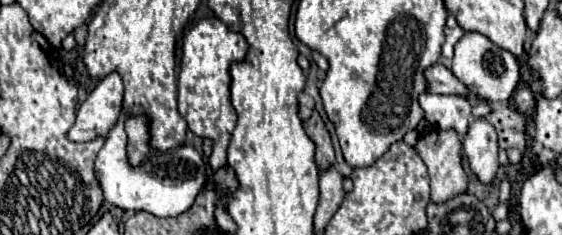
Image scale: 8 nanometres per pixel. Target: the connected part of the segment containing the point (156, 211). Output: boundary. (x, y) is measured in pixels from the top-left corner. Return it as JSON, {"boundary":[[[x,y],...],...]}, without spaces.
{"boundary":[[[122,108],[116,126],[108,132],[106,142],[94,162],[94,174],[100,182],[104,202],[114,204],[122,210],[146,210],[154,216],[178,216],[186,212],[206,180],[206,166],[200,154],[192,146],[180,146],[164,154],[154,154],[150,158],[150,164],[140,164],[140,168],[132,168],[126,158],[126,118],[126,111]]]}

